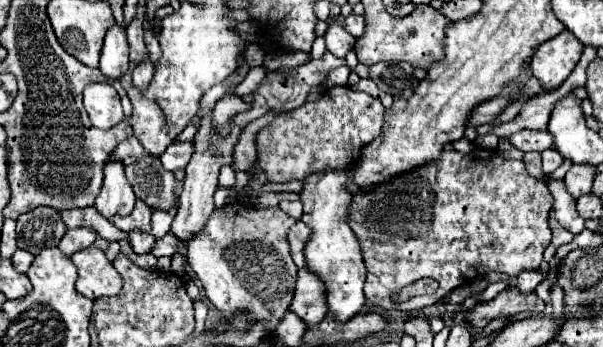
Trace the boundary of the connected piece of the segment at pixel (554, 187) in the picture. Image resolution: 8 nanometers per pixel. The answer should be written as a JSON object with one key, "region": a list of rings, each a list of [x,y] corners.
{"region":[[[549,182],[549,190],[555,198],[555,204],[553,204],[553,210],[555,210],[555,218],[557,222],[571,230],[573,234],[579,234],[583,228],[585,228],[585,220],[577,214],[575,210],[575,200],[569,196],[569,192],[565,190],[565,184],[563,182]]]}

